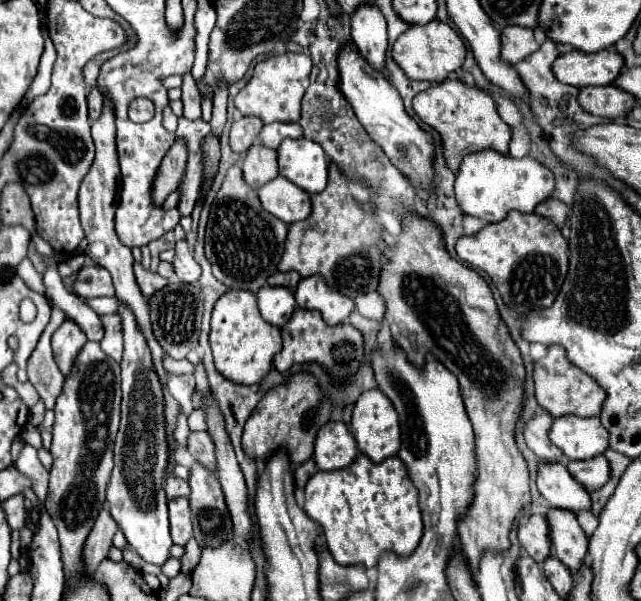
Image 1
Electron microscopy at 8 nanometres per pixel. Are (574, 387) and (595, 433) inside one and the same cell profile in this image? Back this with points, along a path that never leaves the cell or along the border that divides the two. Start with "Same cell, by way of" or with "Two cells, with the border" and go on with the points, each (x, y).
Two cells, with the border (553, 418), (565, 415), (576, 415), (581, 417), (599, 416)

